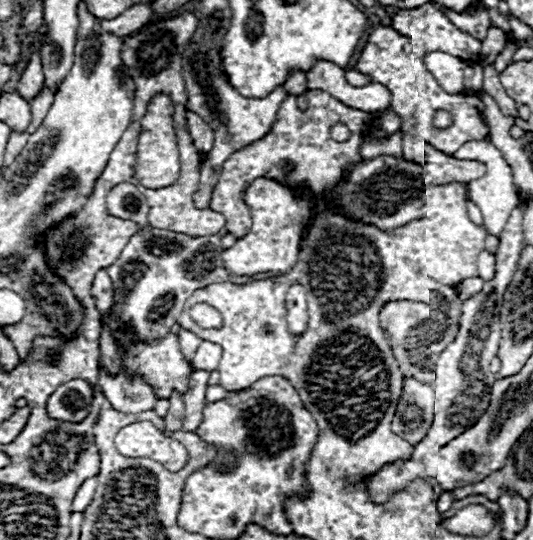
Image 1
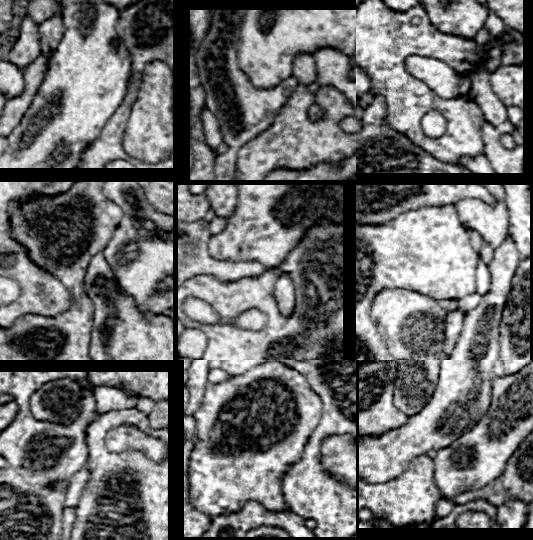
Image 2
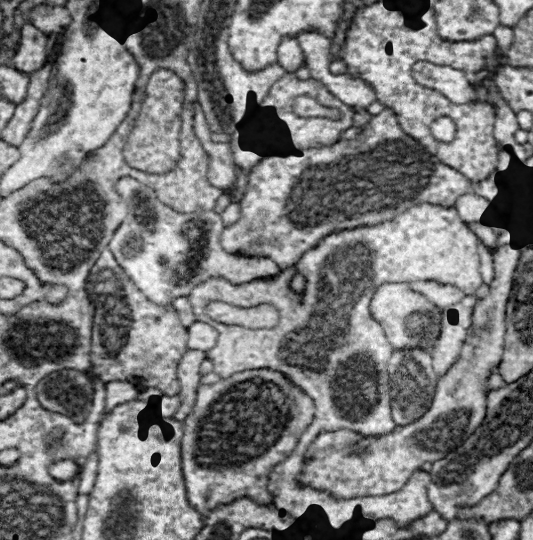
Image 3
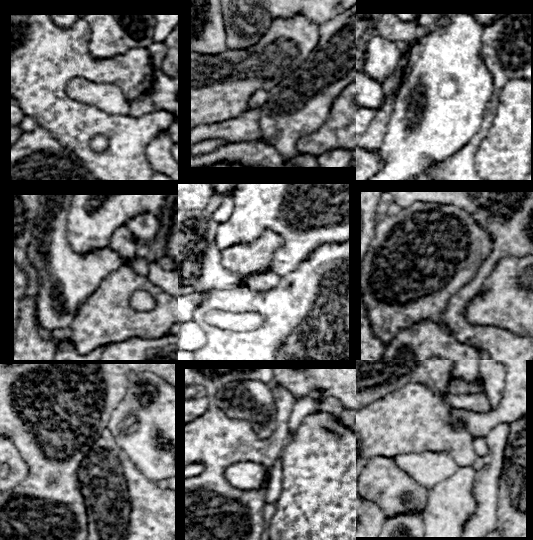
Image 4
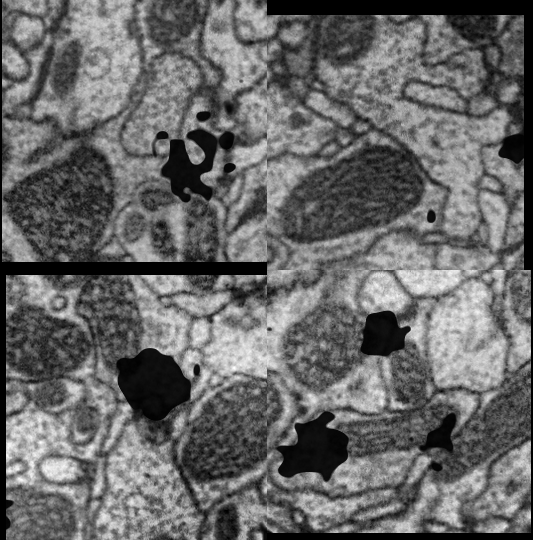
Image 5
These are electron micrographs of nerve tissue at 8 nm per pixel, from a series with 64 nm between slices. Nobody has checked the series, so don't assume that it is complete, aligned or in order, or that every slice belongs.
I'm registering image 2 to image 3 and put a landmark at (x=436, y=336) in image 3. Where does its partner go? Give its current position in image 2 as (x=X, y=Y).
(x=432, y=341)

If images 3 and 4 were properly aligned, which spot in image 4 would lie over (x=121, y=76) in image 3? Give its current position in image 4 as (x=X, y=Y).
(x=474, y=89)

